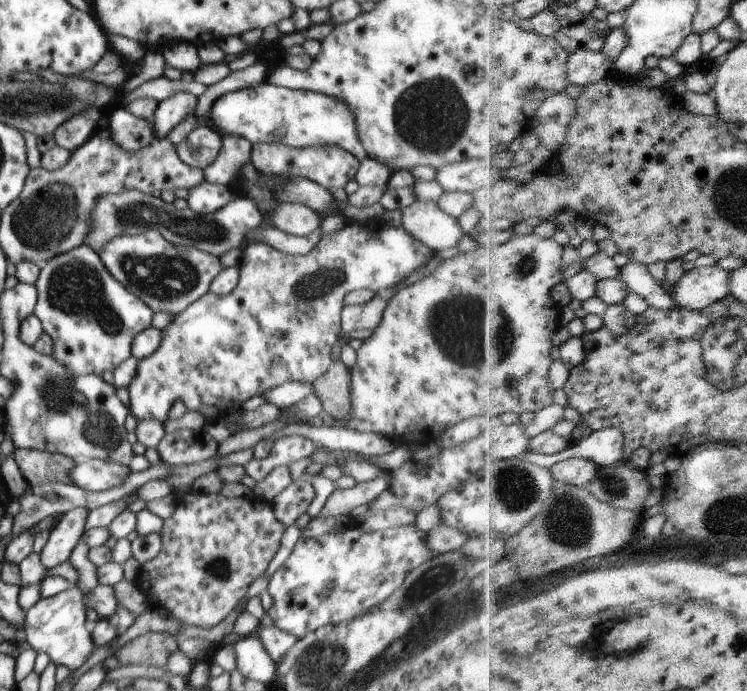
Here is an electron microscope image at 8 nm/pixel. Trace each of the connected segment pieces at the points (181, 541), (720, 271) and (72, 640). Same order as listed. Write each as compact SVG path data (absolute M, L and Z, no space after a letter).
M191 490L180 496L174 514L163 520L160 553L140 566L136 585L153 606L170 610L185 624L212 628L236 608L248 586L264 575L285 530L269 501Z
M696 267L675 284L672 296L678 307L703 311L731 292L731 272L725 268Z
M70 587L51 597L42 597L33 607L25 611L26 640L38 654L46 652L58 666L63 664L71 671L84 666L97 648L91 633L86 629L87 608L83 603L83 592Z

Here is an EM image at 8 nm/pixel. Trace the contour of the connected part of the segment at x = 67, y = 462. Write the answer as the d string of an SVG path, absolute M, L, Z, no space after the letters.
M17 448L15 461L27 484L71 484L71 470L77 459L38 449Z

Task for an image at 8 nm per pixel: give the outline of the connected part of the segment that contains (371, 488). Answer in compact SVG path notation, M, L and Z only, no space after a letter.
M386 472L374 480L357 483L352 488L335 490L325 500L320 517L348 515L356 506L369 503L391 483L391 474Z

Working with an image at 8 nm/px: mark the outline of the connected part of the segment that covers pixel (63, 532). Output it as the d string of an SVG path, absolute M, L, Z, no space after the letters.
M85 507L69 510L50 530L48 542L39 554L45 569L54 568L69 560L76 543L82 540L88 513Z

